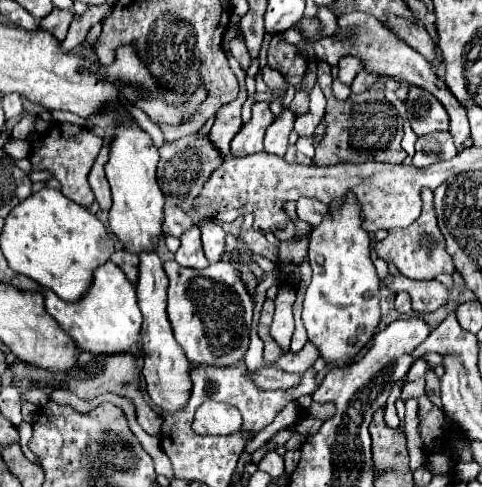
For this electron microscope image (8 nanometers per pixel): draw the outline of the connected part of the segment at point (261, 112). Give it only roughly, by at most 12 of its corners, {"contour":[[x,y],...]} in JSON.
{"contour":[[253,105],[251,119],[231,141],[231,155],[263,151],[263,135],[273,113]]}

